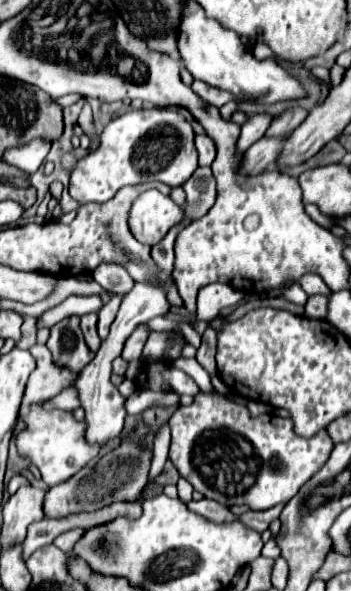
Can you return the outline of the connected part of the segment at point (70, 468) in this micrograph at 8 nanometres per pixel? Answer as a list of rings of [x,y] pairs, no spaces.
[[[38,402],[38,404],[30,406],[30,412],[28,412],[24,424],[26,424],[24,430],[20,430],[16,434],[18,454],[24,456],[26,460],[30,460],[30,464],[34,464],[40,470],[40,474],[48,486],[56,486],[56,484],[68,480],[98,454],[100,446],[90,444],[84,438],[86,422],[76,420],[72,416],[72,412],[44,410],[44,402]]]

